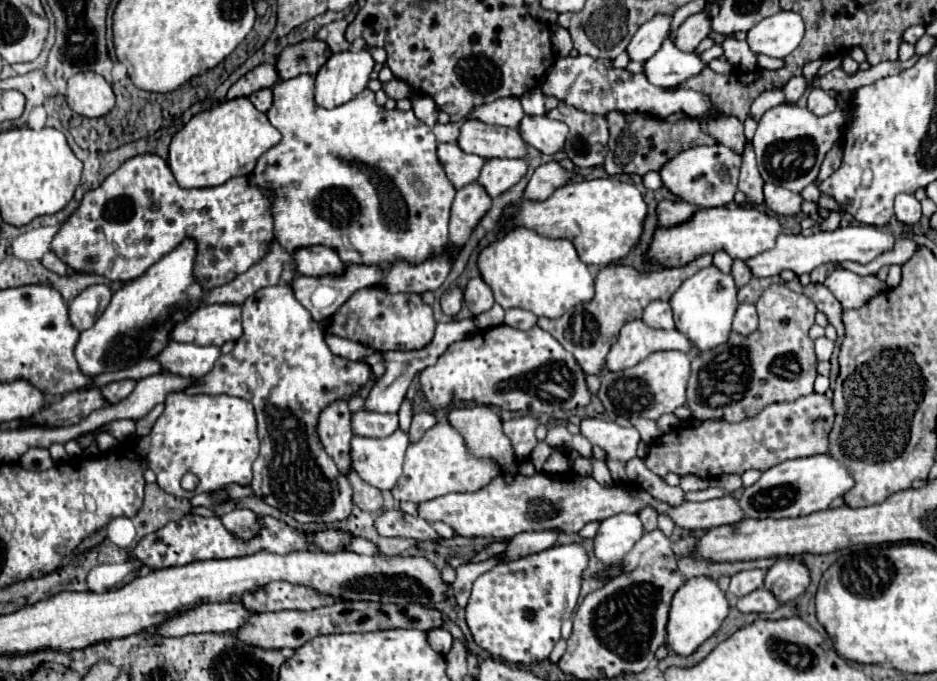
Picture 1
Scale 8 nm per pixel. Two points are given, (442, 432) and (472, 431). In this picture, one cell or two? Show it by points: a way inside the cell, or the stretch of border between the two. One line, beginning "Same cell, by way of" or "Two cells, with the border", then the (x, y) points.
Two cells, with the border (448, 421), (464, 436), (468, 448), (478, 458), (496, 459), (497, 463), (501, 464), (503, 473)

